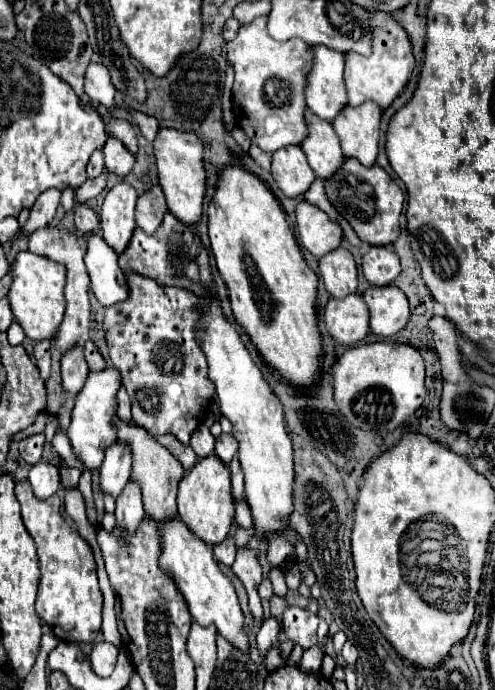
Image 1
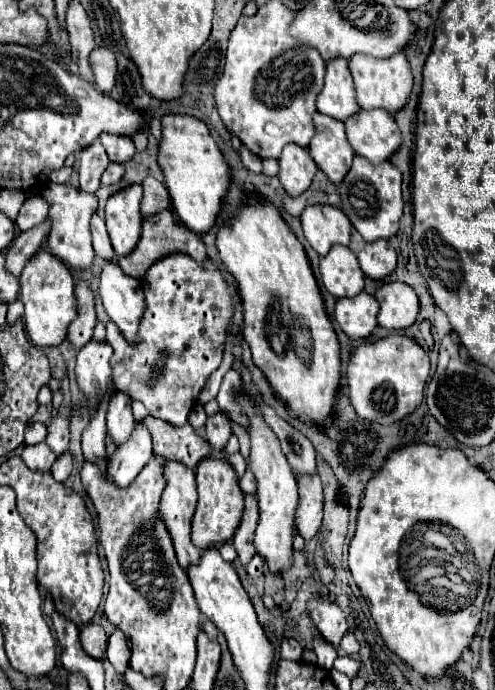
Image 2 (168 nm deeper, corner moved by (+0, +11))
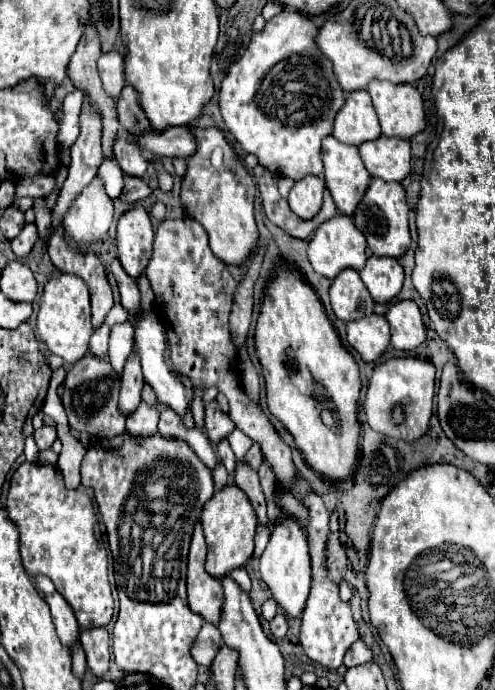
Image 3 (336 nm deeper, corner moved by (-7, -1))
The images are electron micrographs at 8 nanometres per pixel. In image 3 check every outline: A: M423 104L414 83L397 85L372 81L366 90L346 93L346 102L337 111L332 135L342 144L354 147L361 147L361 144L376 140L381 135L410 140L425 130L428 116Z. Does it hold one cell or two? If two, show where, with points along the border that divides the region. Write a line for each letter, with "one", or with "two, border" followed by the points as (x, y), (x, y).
A: two, border (366, 90), (370, 95), (382, 134)

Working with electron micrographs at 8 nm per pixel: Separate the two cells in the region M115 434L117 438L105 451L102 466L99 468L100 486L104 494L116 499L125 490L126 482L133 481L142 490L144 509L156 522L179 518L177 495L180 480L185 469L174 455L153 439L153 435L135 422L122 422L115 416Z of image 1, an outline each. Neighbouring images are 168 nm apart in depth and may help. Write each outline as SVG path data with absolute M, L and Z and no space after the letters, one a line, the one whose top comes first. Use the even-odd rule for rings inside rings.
M115 416L115 434L117 439L128 445L131 450L131 481L142 490L144 509L156 522L179 518L177 495L180 480L184 478L185 469L174 455L153 439L153 435L135 422L122 422Z
M116 438L105 451L99 471L103 493L116 499L125 490L126 482L131 481L131 450L128 445Z

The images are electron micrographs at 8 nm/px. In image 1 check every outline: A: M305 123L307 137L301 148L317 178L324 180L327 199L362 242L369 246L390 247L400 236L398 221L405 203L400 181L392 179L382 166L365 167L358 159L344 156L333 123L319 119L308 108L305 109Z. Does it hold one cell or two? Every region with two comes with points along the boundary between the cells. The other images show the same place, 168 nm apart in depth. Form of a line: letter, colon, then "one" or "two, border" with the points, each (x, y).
A: two, border (346, 157), (338, 169), (324, 180)

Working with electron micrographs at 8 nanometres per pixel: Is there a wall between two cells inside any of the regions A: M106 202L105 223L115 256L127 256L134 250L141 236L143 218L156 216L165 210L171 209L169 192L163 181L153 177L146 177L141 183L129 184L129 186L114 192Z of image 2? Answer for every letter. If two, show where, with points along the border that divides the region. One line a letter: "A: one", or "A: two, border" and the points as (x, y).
A: two, border (141, 184), (142, 196), (139, 211), (143, 217)

